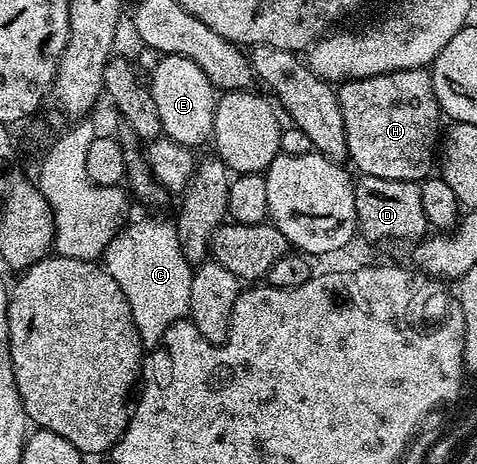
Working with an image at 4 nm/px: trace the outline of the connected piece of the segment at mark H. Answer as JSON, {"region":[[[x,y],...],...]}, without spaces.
{"region":[[[411,68],[370,78],[346,80],[339,85],[336,97],[342,106],[342,122],[346,122],[348,160],[360,176],[423,182],[433,175],[432,159],[437,159],[438,141],[442,136],[442,113],[428,68]]]}

